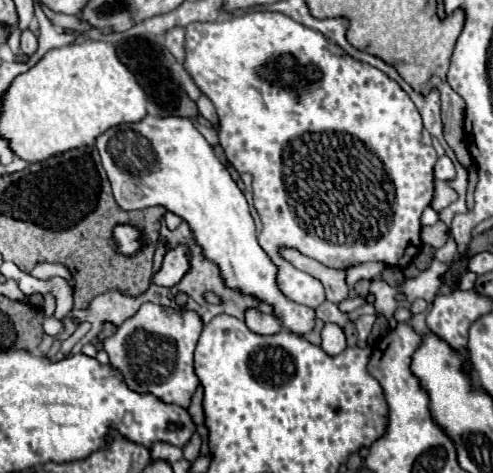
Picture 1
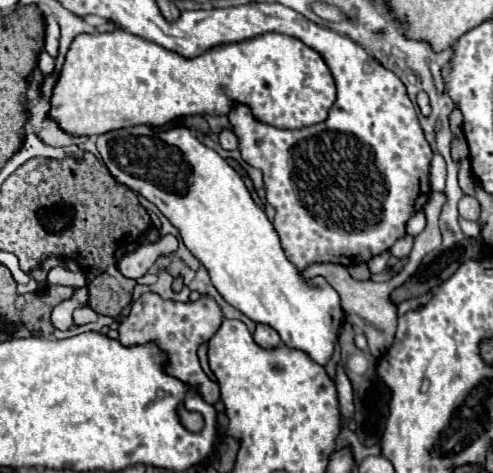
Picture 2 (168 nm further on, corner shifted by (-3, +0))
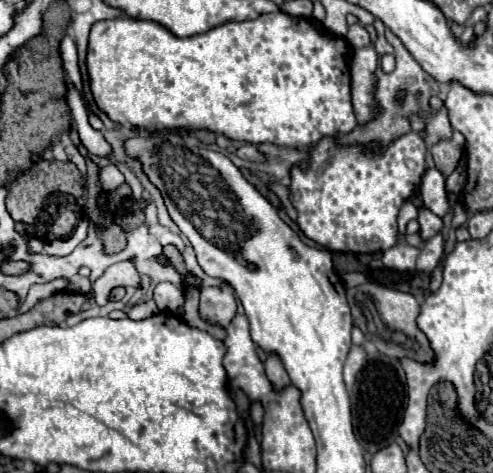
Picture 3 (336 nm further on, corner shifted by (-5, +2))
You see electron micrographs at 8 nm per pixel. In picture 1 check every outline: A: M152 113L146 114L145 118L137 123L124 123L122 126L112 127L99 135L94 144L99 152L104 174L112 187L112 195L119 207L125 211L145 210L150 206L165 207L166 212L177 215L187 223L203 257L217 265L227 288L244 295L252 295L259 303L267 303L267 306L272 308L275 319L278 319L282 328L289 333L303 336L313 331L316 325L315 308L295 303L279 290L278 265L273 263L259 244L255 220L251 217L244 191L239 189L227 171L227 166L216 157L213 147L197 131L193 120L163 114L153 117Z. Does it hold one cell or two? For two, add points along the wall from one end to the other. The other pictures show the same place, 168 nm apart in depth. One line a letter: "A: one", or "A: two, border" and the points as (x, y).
A: one

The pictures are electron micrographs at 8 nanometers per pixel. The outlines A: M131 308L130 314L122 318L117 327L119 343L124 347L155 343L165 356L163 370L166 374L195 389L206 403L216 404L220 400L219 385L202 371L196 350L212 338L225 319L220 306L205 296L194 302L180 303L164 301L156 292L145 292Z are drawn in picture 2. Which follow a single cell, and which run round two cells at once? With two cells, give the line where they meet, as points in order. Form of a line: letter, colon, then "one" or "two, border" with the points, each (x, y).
A: one

